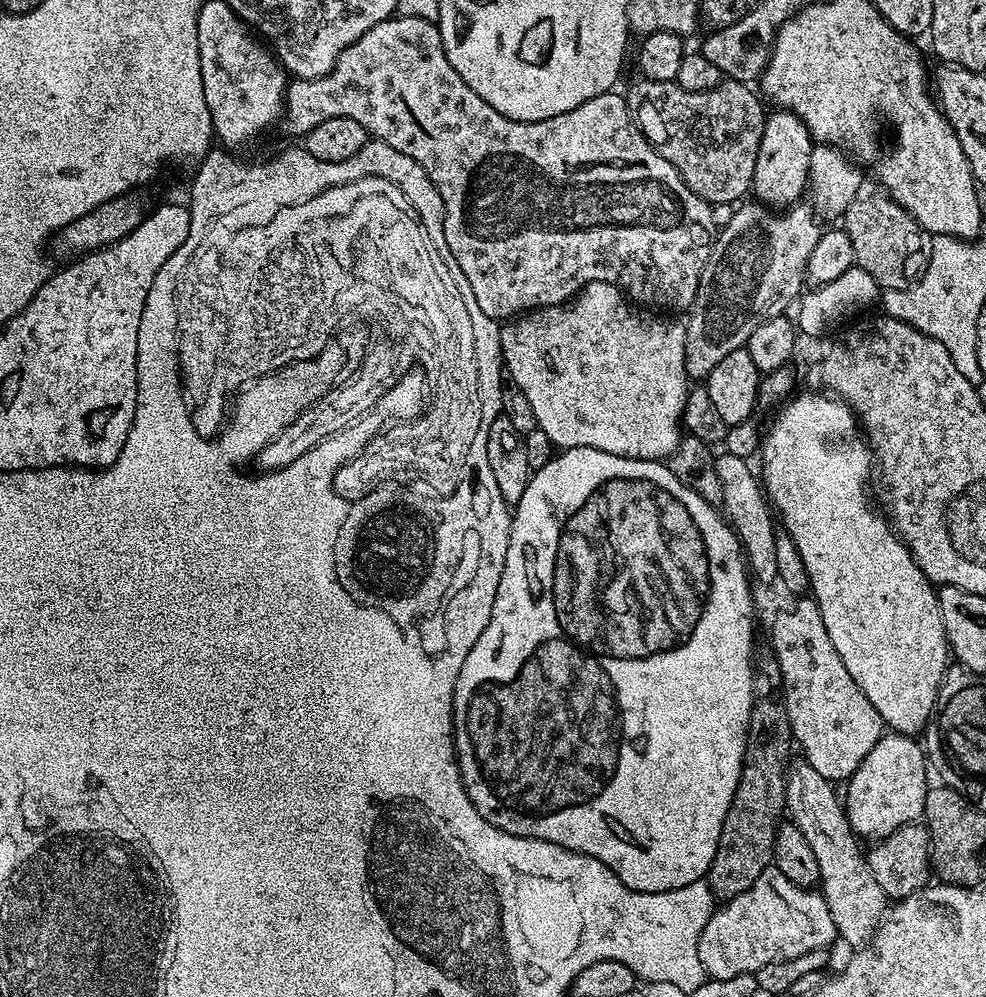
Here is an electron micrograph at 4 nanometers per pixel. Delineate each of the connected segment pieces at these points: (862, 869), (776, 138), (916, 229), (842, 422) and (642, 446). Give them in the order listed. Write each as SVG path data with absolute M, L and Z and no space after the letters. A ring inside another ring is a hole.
M797 758L793 764L791 761L786 775L784 806L791 823L802 830L814 859L818 861L818 888L830 910L830 918L834 918L836 935L841 941L844 939L848 944L856 944L852 946L863 945L860 944L863 940L871 941L875 937L876 928L884 919L890 901L870 871L865 849L860 849L861 841L844 813L841 797L832 789L835 788L833 781L822 778L822 774L818 774L818 770L803 758Z
M772 110L767 113L762 130L762 146L758 146L758 162L754 166L751 191L755 199L769 206L791 206L805 195L808 188L812 135L792 112Z
M861 179L854 202L844 211L842 227L854 245L855 267L866 270L881 289L907 288L908 268L923 265L930 240L920 223L898 202L894 202L875 179Z
M804 392L801 396L793 395L791 399L783 405L784 409L773 420L772 425L762 436L762 443L759 446L758 459L764 463L764 474L762 472L762 487L766 493L767 501L774 507L778 515L779 523L784 523L783 531L794 542L798 554L802 554L804 569L808 575L808 586L811 599L816 601L822 614L822 623L826 625L826 634L830 634L830 642L834 642L834 650L838 650L838 658L850 670L850 678L858 682L862 694L870 698L874 705L874 710L884 719L885 725L893 732L901 732L903 736L915 737L923 733L928 727L928 722L932 718L932 713L936 710L936 699L940 683L944 681L944 673L950 667L950 649L946 630L942 626L942 614L938 606L936 597L937 589L931 580L926 578L923 570L916 565L912 552L904 544L904 541L896 535L891 523L881 513L872 506L868 498L866 488L868 486L868 470L871 471L874 457L871 448L868 447L862 429L857 421L856 415L851 408L842 400L833 398L831 395L823 394L819 396L816 392Z
M595 280L580 289L571 300L563 304L546 306L545 308L533 308L531 312L525 312L505 323L500 330L502 338L502 364L510 375L511 383L526 394L530 402L530 410L534 410L536 427L541 428L550 438L550 442L560 450L565 448L593 448L602 450L606 454L618 454L635 460L663 461L676 449L682 435L682 421L684 407L690 389L690 381L684 365L684 347L686 346L686 334L684 324L679 319L669 318L664 314L657 314L652 310L645 310L629 300L615 284L609 284L607 280Z

